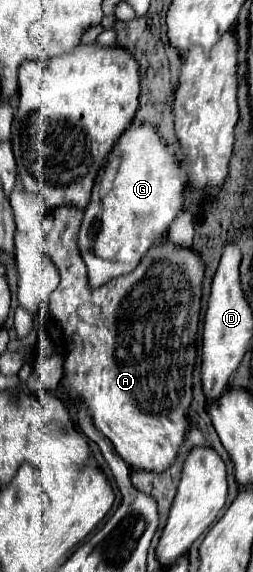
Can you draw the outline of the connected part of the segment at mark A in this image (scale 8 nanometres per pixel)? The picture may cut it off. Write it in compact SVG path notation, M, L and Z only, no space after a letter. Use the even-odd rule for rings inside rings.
M61 206L61 208L55 208L51 210L49 214L45 214L43 218L43 230L45 230L45 242L41 246L43 254L49 256L49 260L57 266L59 274L61 274L61 282L59 286L51 292L51 300L49 300L49 316L53 316L53 320L59 324L61 332L63 332L63 344L67 346L67 358L65 358L65 364L63 364L63 378L61 378L61 384L67 388L69 386L69 392L71 396L79 396L87 402L89 406L89 414L91 414L91 420L95 424L95 428L109 438L109 442L113 444L115 452L135 470L145 470L145 472L155 472L155 474L161 474L165 468L169 468L169 464L173 462L173 458L177 456L179 452L179 446L183 442L183 436L187 432L187 408L191 404L191 386L193 386L193 368L195 368L195 360L197 360L197 330L199 330L199 312L201 312L201 284L203 284L203 258L191 250L191 248L183 248L183 246L177 246L173 244L169 238L165 238L161 244L155 244L153 248L149 248L149 252L145 252L145 256L141 258L139 266L125 274L125 276L119 276L99 288L91 288L89 284L89 278L87 278L87 268L85 268L85 262L81 258L81 252L79 252L79 246L77 246L77 232L81 228L81 218L83 218L83 208L69 208L69 206Z

